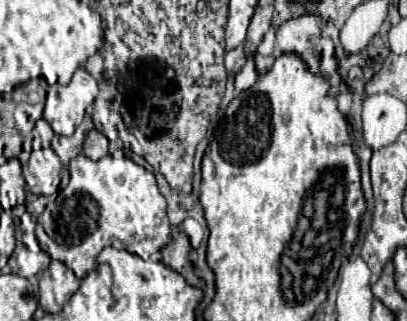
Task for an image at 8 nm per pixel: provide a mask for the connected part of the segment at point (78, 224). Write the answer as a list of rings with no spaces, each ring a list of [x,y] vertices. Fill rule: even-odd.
[[[86,155],[74,157],[70,161],[68,187],[44,209],[40,223],[46,235],[58,245],[68,249],[78,247],[84,253],[80,259],[74,259],[72,267],[68,267],[78,279],[94,269],[98,253],[108,245],[148,259],[172,239],[166,199],[158,191],[154,175],[132,159],[114,159],[110,155],[98,161],[92,161]]]

